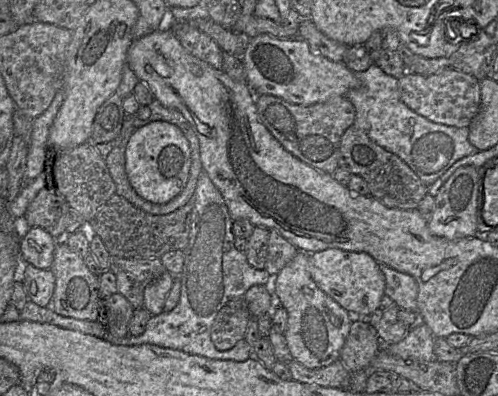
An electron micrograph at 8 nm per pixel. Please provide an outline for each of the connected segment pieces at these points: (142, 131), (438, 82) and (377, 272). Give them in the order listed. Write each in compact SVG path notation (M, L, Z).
M152 121L134 130L125 151L125 172L139 196L165 204L185 188L191 169L190 144L181 129L166 121Z
M454 68L432 75L406 73L398 84L402 101L411 110L435 123L457 128L469 127L480 110L480 81Z
M329 248L309 255L308 270L316 285L355 317L371 316L382 311L380 305L385 295L385 276L380 263L370 254Z

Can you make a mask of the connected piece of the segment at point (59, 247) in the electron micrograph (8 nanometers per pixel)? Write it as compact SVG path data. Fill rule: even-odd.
M56 243L53 251L53 260L50 271L55 278L54 291L46 306L53 312L80 320L97 321L99 310L99 278L93 274L83 257L73 252L65 243Z

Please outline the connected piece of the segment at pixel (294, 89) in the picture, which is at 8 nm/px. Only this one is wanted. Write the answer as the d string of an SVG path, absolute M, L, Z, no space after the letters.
M259 34L249 41L243 56L247 84L256 95L269 94L296 105L311 106L323 103L336 96L346 96L347 92L359 86L359 80L343 62L334 62L314 53L308 42L302 38L284 39L269 34Z

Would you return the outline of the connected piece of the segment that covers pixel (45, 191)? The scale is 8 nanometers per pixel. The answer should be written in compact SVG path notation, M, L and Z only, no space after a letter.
M44 187L29 204L23 217L30 228L40 227L57 238L70 225L70 206L55 189Z

